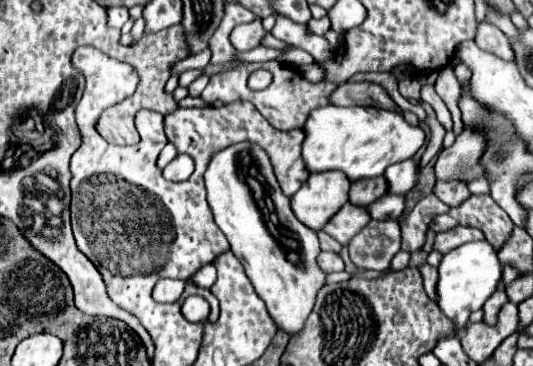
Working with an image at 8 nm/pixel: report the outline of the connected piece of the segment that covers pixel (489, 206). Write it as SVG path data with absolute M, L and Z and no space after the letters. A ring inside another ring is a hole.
M471 195L465 205L459 205L455 209L449 209L449 213L435 217L431 229L439 233L449 231L457 225L481 229L487 241L497 249L501 249L513 229L509 215L505 215L503 209L489 195Z

